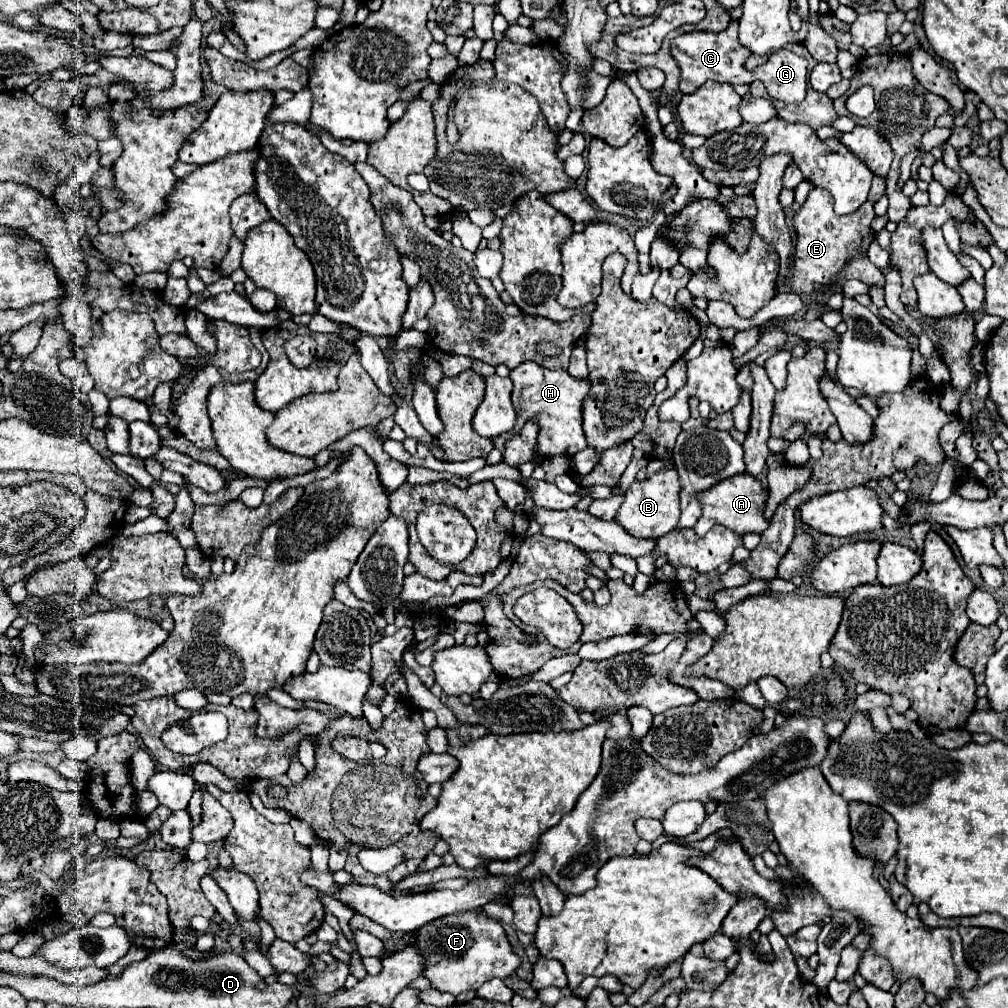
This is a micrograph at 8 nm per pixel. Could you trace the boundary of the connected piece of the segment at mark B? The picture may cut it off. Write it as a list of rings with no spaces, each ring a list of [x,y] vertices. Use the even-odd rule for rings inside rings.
[[[662,469],[654,475],[648,475],[644,481],[636,481],[630,489],[624,491],[624,503],[616,511],[616,523],[622,525],[634,537],[652,537],[658,539],[676,529],[680,519],[680,483],[674,469]]]

